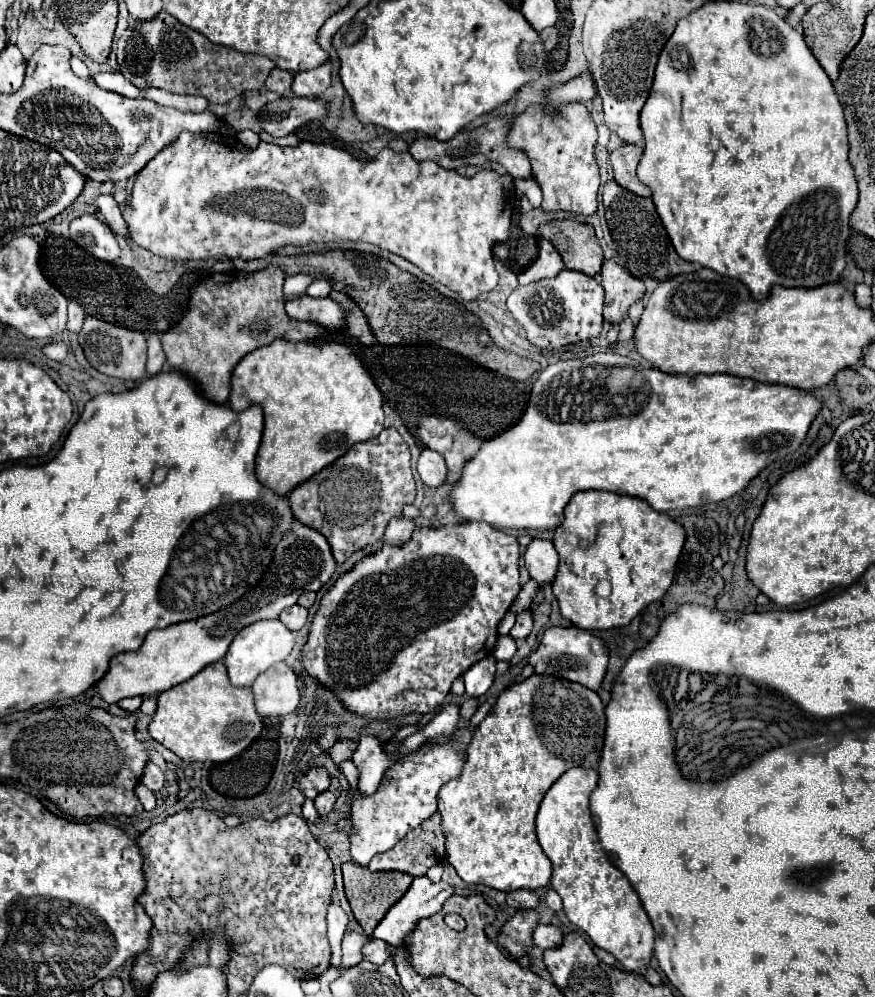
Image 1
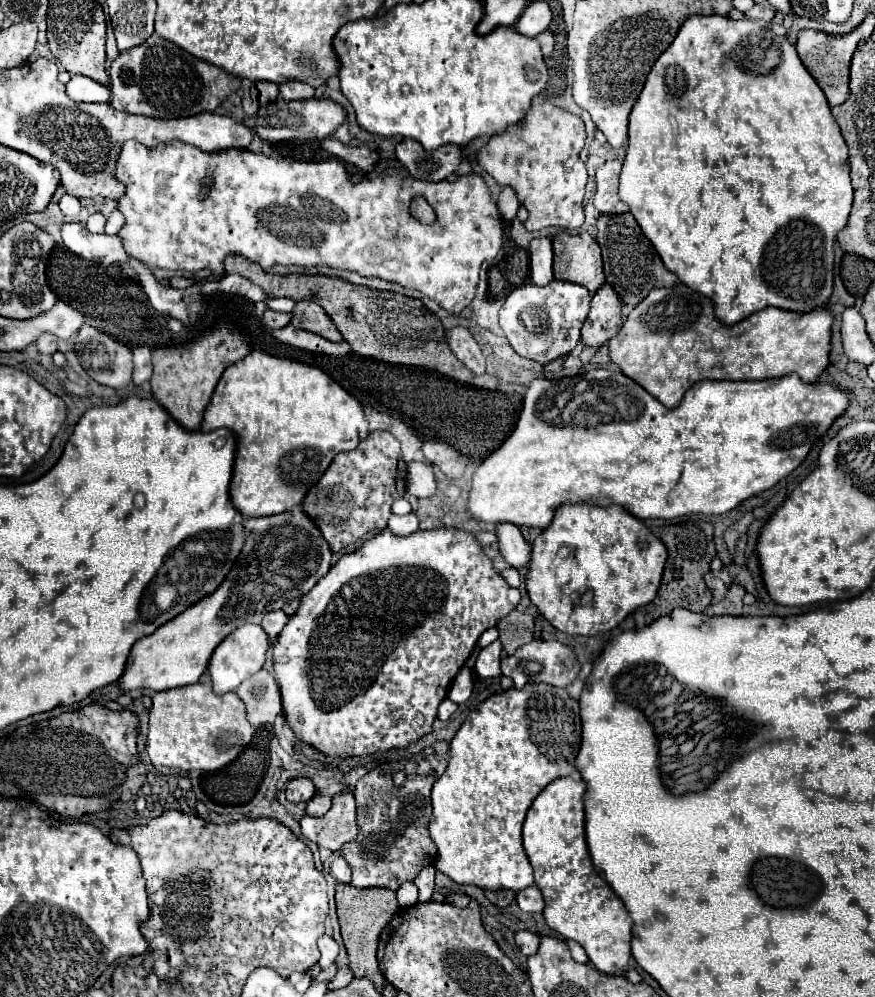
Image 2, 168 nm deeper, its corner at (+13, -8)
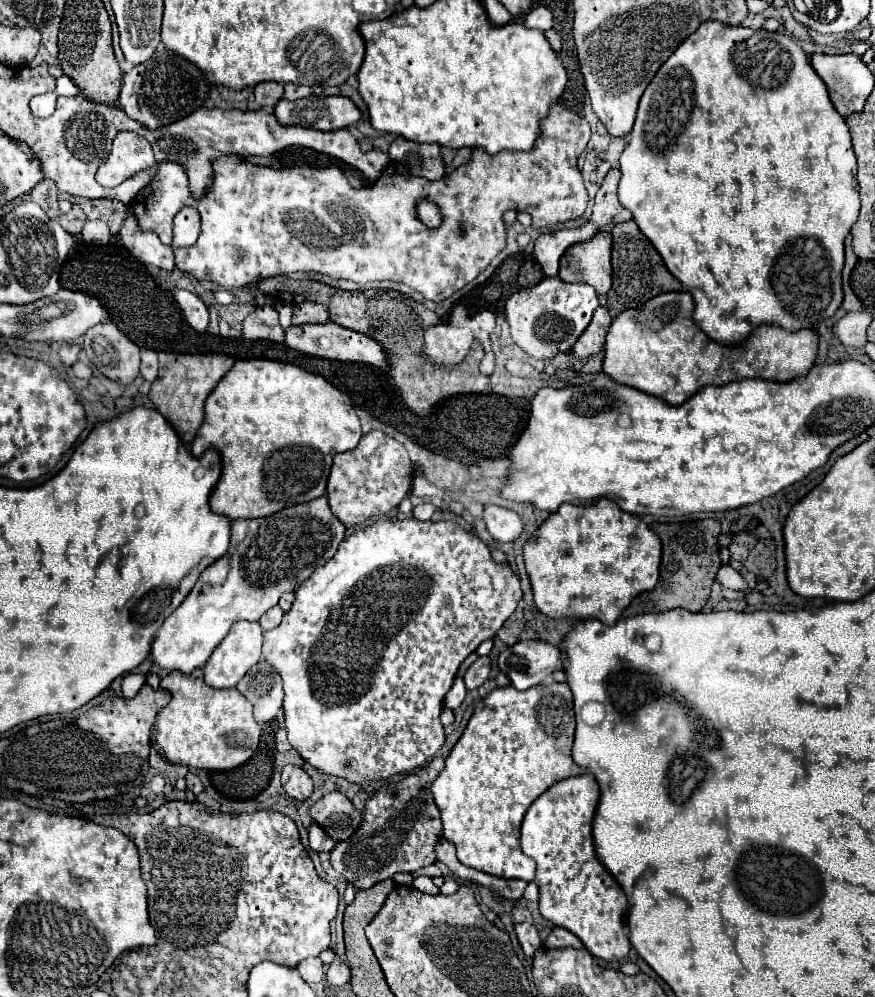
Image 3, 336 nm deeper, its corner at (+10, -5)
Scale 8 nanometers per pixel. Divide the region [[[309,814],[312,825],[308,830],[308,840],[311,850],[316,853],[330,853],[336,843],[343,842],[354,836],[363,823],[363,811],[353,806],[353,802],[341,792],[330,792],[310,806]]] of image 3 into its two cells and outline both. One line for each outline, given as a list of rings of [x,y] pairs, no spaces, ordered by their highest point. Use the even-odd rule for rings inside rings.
[[[341,792],[327,793],[310,807],[309,814],[313,820],[312,822],[316,822],[316,825],[321,826],[321,829],[329,835],[329,838],[335,840],[335,843],[343,842],[343,840],[354,836],[363,823],[363,811],[355,808],[353,802]]]
[[[312,822],[308,830],[308,837],[311,850],[316,853],[330,853],[335,848],[335,840],[329,838],[321,826],[316,825],[316,822]]]

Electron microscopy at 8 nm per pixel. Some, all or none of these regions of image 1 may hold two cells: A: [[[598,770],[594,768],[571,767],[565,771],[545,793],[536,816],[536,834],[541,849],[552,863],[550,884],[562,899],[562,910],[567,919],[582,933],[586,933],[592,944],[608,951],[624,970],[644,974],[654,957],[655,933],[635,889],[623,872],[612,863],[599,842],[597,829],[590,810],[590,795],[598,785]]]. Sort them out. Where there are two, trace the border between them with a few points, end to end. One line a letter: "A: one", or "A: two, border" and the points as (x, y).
A: one

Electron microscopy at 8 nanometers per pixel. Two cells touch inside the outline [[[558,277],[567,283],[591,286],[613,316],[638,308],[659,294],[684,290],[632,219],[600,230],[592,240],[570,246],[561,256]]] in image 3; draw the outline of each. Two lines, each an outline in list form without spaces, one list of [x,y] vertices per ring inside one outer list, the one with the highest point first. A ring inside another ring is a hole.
[[[634,220],[616,224],[611,231],[613,235],[612,287],[606,294],[603,305],[610,310],[613,316],[632,310],[632,308],[638,308],[659,294],[684,290],[684,285],[680,284],[679,280],[676,280],[667,270],[661,256]]]
[[[611,228],[600,230],[592,240],[570,246],[561,256],[558,277],[567,283],[587,284],[597,292],[598,297],[605,299],[612,287],[612,246]]]

